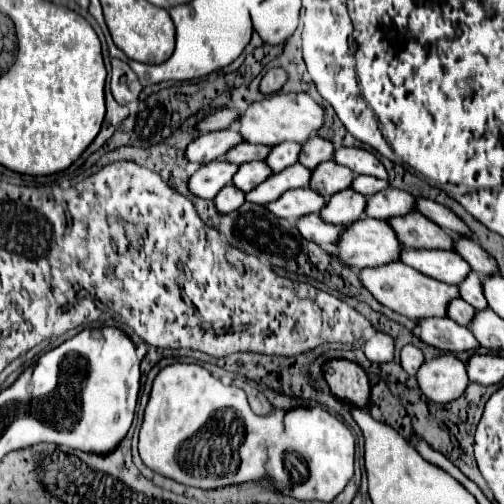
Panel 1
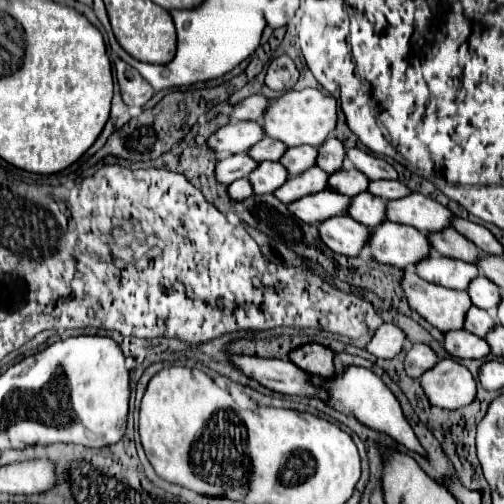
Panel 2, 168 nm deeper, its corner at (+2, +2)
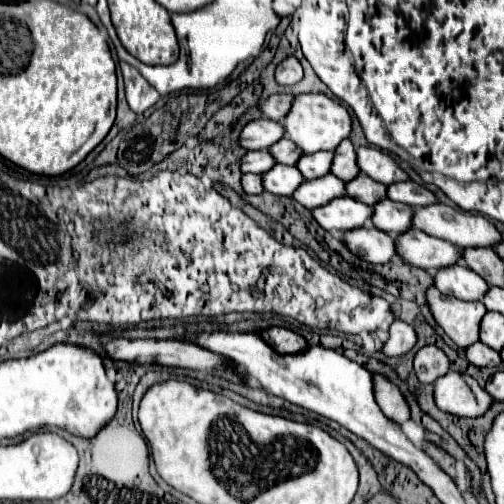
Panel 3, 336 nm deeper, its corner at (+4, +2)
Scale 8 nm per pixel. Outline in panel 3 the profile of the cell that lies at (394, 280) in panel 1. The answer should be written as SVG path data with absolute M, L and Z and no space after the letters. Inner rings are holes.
M435 286L427 288L427 306L435 322L461 348L479 340L479 322L487 308L481 302L463 302L453 296L443 296Z

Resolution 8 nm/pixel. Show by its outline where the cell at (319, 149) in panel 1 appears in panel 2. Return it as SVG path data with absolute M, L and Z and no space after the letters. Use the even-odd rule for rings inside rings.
M331 136L321 148L319 148L319 158L317 158L317 166L329 174L339 172L343 168L343 160L345 160L345 146L341 144L341 140L337 140L335 136Z

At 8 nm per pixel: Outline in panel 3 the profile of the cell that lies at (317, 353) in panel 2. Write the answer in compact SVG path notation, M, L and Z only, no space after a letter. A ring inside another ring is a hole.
M269 328L261 332L261 338L275 350L281 354L297 354L297 352L305 352L307 350L307 340L287 328Z

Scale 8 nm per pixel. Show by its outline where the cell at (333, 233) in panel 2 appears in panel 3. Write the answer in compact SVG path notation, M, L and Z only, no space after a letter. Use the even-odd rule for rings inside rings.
M363 226L351 232L343 234L343 244L355 252L365 262L371 264L385 264L395 256L395 246L393 246L393 236L373 228L373 226Z

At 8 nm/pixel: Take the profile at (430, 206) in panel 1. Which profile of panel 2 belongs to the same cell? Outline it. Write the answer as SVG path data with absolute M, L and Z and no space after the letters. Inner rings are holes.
M457 218L457 224L453 224L453 228L455 228L457 232L461 232L465 238L473 240L473 244L477 244L477 248L481 248L483 254L503 256L503 246L499 244L499 240L497 240L485 226L479 226L479 224L475 224L475 222Z

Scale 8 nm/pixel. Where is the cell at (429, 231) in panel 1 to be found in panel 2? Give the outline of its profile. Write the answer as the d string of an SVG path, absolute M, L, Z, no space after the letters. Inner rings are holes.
M447 228L447 232L429 234L429 240L441 256L449 256L449 258L455 258L455 260L471 262L471 264L477 264L479 258L481 258L479 248L453 228Z

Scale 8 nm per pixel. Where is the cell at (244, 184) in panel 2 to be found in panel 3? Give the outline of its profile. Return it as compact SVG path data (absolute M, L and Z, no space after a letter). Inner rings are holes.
M243 174L241 184L243 184L245 194L261 194L263 192L263 184L261 184L259 174Z

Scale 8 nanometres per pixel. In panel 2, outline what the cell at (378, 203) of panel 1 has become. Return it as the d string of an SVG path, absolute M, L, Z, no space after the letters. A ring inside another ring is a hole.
M413 192L409 198L391 200L387 206L387 220L409 224L421 232L443 232L445 228L451 228L453 220L457 216L439 202Z

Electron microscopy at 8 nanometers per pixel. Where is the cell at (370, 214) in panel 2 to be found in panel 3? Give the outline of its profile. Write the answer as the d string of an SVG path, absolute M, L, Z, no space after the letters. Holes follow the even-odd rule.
M379 200L379 204L373 206L371 222L375 228L379 228L387 234L401 234L407 228L411 228L411 214L413 214L413 210L407 204Z

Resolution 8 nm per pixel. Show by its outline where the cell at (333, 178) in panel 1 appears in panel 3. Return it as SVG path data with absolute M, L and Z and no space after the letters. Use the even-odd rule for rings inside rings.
M361 172L355 180L347 182L347 196L353 200L359 200L363 204L373 206L385 198L385 188L387 188L385 184L379 184Z

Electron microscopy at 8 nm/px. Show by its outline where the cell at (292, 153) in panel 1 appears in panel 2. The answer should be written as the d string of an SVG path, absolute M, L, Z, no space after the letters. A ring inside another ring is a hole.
M301 146L301 148L289 148L285 152L285 158L279 160L281 164L285 164L285 168L289 170L291 176L303 174L305 170L313 168L317 162L317 148L313 146Z

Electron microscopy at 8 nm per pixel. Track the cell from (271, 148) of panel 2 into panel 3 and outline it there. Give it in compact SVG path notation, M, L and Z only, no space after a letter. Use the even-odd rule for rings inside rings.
M283 138L283 140L279 140L275 146L271 146L269 152L271 152L271 156L275 156L275 162L287 164L287 166L295 166L295 162L299 160L299 156L303 154L303 152L301 152L291 140L287 140L287 138Z

